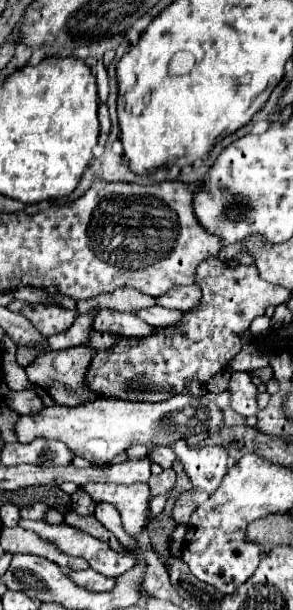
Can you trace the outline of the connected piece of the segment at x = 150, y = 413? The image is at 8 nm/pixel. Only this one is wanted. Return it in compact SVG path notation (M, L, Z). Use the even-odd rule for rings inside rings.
M188 393L174 395L162 403L134 403L122 399L96 399L78 407L52 405L44 407L36 415L22 415L16 423L16 435L20 443L30 443L36 437L64 441L74 455L96 463L110 463L118 453L134 443L142 445L172 445L190 435L218 433L224 417L220 407L208 397L194 397Z

